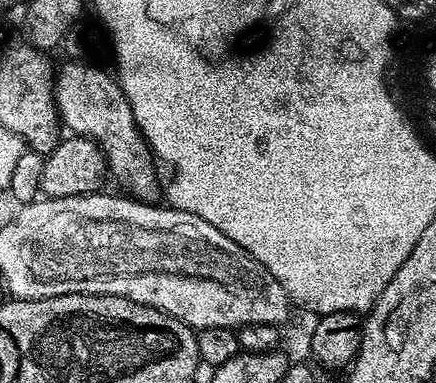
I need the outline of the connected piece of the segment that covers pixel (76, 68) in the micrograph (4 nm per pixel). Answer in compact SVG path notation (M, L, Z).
M66 62L70 63L64 63L61 67L59 64L54 75L59 122L63 126L65 123L73 136L84 136L99 144L107 159L107 170L111 175L113 173L131 198L155 200L155 195L162 191L162 183L160 187L160 179L156 176L158 163L134 121L130 101L124 96L119 82L109 72L108 76L102 68L95 67L92 63Z

